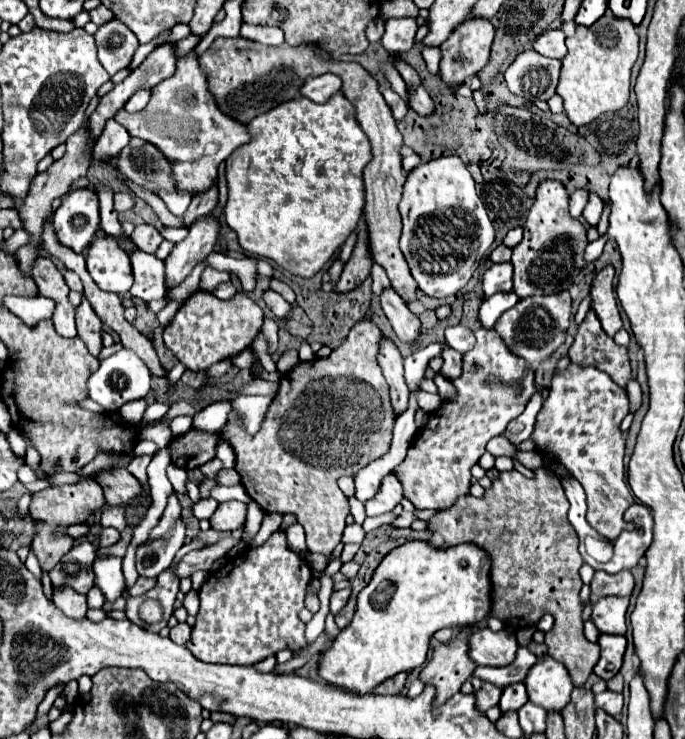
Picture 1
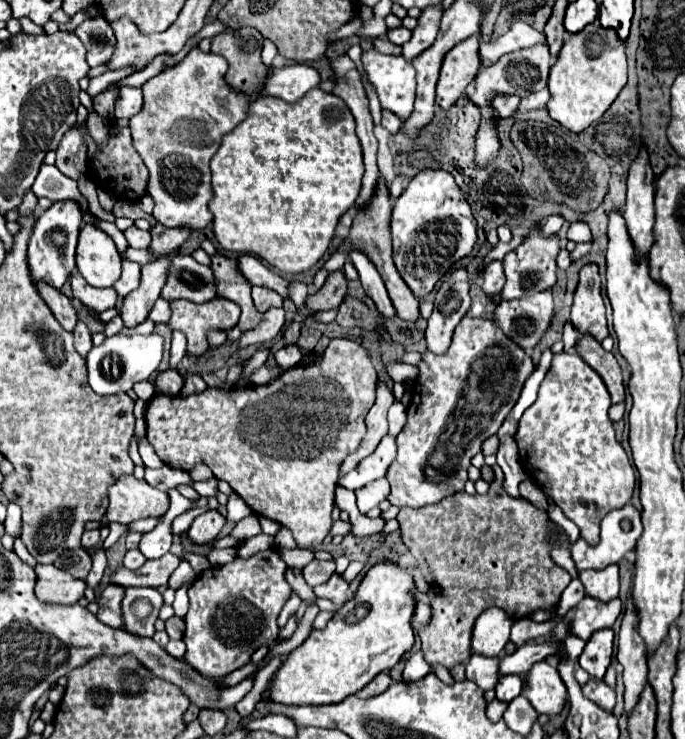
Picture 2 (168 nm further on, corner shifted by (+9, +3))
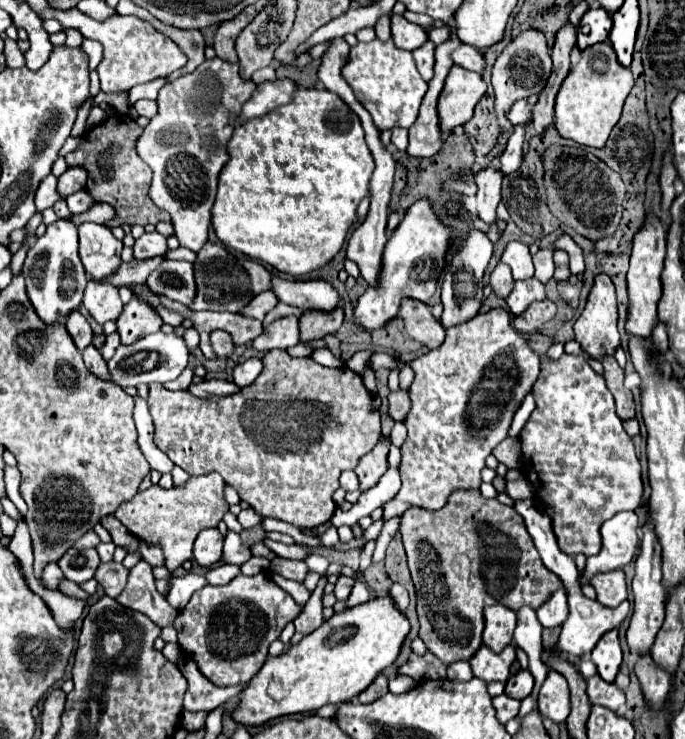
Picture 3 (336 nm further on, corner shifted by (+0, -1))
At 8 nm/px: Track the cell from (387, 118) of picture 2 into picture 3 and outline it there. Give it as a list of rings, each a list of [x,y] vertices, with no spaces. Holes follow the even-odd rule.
[[[394,127],[392,129],[392,143],[404,151],[408,147],[408,129],[402,129],[402,127]]]

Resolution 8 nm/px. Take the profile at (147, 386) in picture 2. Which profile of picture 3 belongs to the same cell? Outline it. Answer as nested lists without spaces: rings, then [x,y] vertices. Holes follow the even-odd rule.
[[[189,367],[185,368],[182,374],[174,381],[166,383],[164,386],[171,391],[187,390],[194,378],[193,370]]]

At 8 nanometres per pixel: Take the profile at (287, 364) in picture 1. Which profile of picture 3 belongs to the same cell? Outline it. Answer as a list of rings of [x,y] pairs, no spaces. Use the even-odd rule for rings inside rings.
[[[336,307],[330,313],[304,311],[300,317],[300,339],[310,341],[310,339],[322,339],[328,333],[336,333],[338,327],[342,325],[342,317],[344,317],[342,307]]]

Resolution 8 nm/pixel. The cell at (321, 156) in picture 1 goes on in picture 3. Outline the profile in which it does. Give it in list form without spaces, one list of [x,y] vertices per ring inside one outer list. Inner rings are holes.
[[[298,89],[290,103],[280,105],[278,109],[274,109],[262,117],[254,117],[254,119],[238,125],[234,129],[232,139],[228,141],[228,155],[230,155],[230,159],[220,173],[216,203],[212,207],[212,223],[214,223],[214,231],[216,231],[218,239],[226,247],[236,249],[236,251],[240,251],[252,259],[258,259],[262,263],[268,263],[274,269],[288,273],[292,277],[302,277],[302,275],[320,271],[324,265],[328,265],[334,259],[334,255],[342,249],[346,233],[352,227],[352,223],[356,221],[356,207],[366,197],[366,193],[368,193],[366,185],[368,185],[372,171],[374,171],[374,159],[370,159],[370,151],[364,143],[364,131],[362,131],[358,115],[354,115],[354,111],[338,95],[334,95],[326,89]]]

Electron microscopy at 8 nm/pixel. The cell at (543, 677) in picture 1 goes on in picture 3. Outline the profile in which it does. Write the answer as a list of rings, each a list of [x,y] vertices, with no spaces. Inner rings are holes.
[[[550,669],[548,677],[540,689],[540,697],[538,697],[538,707],[540,707],[540,715],[548,717],[556,723],[566,721],[566,717],[570,715],[570,691],[568,691],[568,683],[566,679]]]

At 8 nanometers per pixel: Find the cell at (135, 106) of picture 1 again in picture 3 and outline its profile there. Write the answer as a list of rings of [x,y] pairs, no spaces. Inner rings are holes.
[[[140,99],[132,107],[138,111],[138,115],[144,115],[148,119],[152,119],[156,115],[156,109],[158,109],[156,107],[156,101],[150,101],[150,99]]]

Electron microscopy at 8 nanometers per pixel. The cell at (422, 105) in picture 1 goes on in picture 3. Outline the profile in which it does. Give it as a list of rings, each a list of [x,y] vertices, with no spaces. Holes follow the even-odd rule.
[[[374,39],[372,43],[358,43],[350,49],[350,61],[342,75],[354,89],[360,103],[370,111],[376,127],[392,129],[392,127],[410,127],[418,117],[418,107],[426,95],[426,81],[416,69],[414,57],[410,51],[398,49],[392,41],[382,43]]]

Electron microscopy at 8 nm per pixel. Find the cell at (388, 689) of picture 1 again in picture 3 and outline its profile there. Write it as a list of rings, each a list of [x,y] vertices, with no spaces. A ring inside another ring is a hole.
[[[378,675],[374,679],[374,683],[368,687],[368,691],[362,693],[362,695],[358,695],[356,699],[358,699],[358,703],[372,703],[372,701],[380,699],[386,693],[388,693],[388,677],[386,675]]]

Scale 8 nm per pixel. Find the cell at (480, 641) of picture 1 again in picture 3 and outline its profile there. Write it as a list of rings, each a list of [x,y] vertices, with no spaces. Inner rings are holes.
[[[492,605],[484,611],[484,625],[484,645],[498,653],[514,639],[516,613],[504,605]]]

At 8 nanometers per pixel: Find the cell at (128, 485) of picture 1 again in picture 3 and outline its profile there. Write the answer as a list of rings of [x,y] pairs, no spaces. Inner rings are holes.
[[[218,473],[191,476],[186,483],[186,493],[178,493],[182,489],[162,489],[160,485],[152,485],[146,491],[136,493],[130,501],[122,503],[116,509],[116,519],[136,537],[146,543],[160,543],[166,555],[166,569],[174,571],[178,565],[192,557],[192,543],[196,535],[206,527],[216,527],[222,515],[228,511],[228,503],[222,497],[224,479]]]

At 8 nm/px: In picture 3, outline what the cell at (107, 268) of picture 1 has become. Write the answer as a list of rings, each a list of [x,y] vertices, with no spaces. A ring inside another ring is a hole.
[[[82,223],[78,225],[80,235],[80,259],[86,273],[94,281],[104,281],[122,265],[122,241],[118,241],[106,225]]]

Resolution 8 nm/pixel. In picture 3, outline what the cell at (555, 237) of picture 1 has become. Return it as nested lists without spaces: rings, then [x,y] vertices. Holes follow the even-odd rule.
[[[530,277],[514,283],[514,289],[508,295],[506,303],[512,315],[520,315],[520,311],[526,311],[526,307],[532,301],[542,301],[542,299],[546,299],[546,285],[536,277]]]

